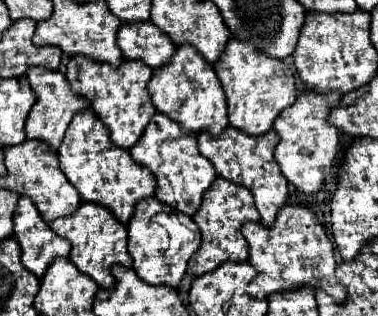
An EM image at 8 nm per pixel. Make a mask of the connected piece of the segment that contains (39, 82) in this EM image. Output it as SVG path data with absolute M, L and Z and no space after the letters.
M29 69L27 73L29 81L31 81L31 87L33 91L37 93L37 103L33 105L33 109L29 111L29 117L27 117L27 125L25 125L25 131L27 131L27 137L33 139L41 139L45 141L47 145L51 145L51 149L57 149L63 141L63 135L67 131L67 125L69 121L73 119L73 115L81 109L87 109L89 107L89 101L85 97L79 97L79 95L73 95L71 93L71 85L69 81L65 79L63 73L59 71L51 71L51 69Z

